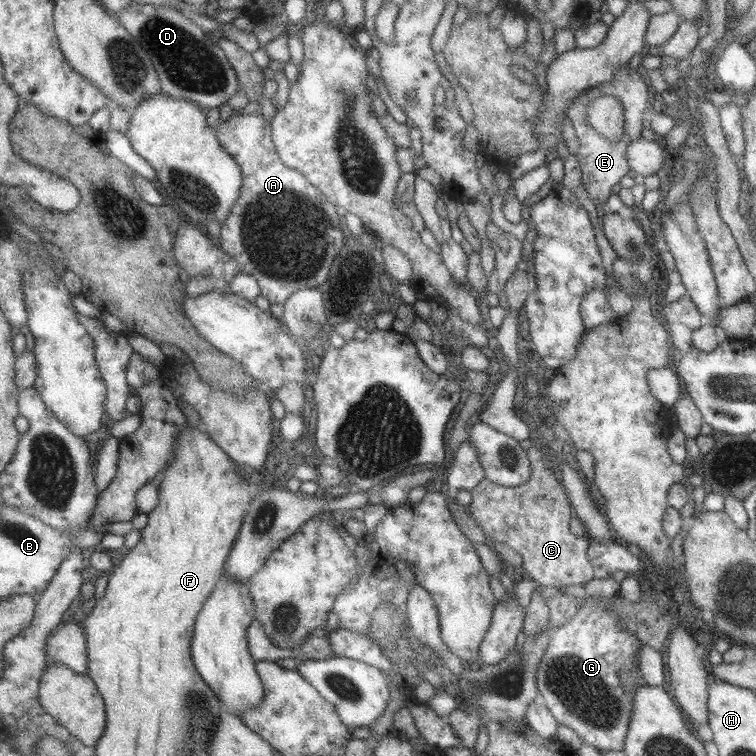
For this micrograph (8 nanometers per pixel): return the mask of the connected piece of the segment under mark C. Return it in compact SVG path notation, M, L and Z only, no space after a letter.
M539 445L531 446L529 459L535 464L535 474L528 482L520 486L500 486L485 478L484 481L471 492L472 502L469 511L472 517L481 525L481 528L489 536L490 542L501 542L507 544L522 555L526 576L535 579L541 586L555 586L563 590L572 584L581 584L595 577L592 562L588 557L588 537L578 537L571 531L571 520L573 520L573 505L568 492L553 469L545 465L545 457Z

